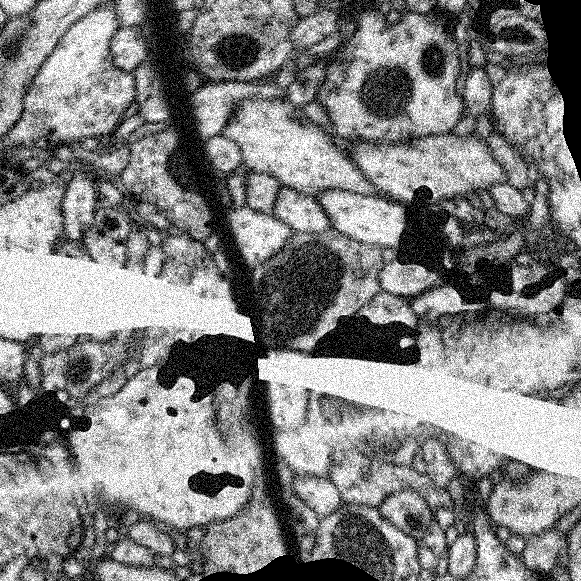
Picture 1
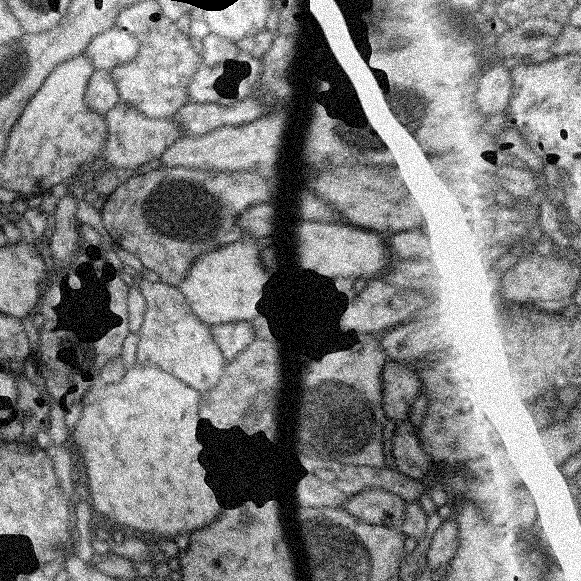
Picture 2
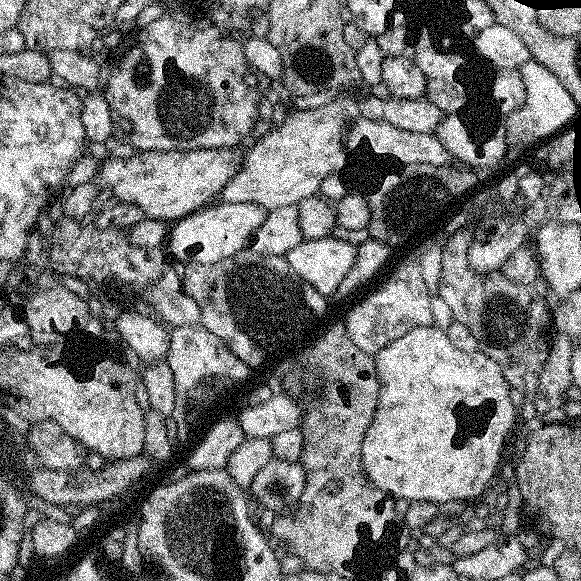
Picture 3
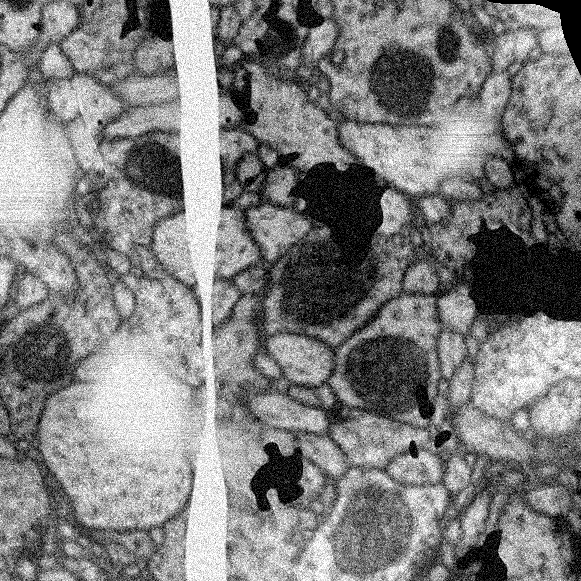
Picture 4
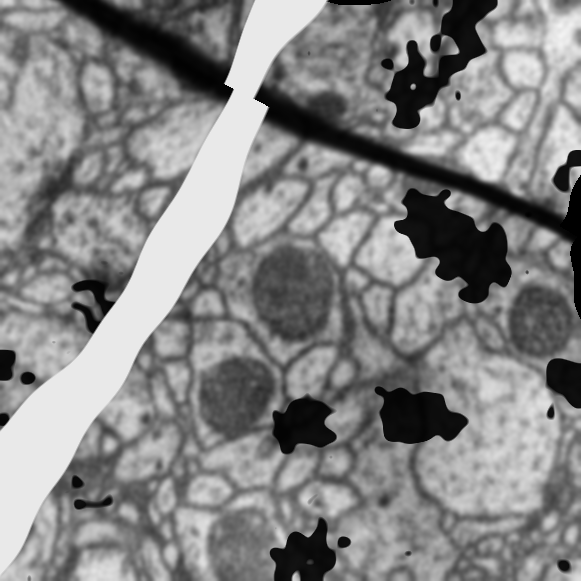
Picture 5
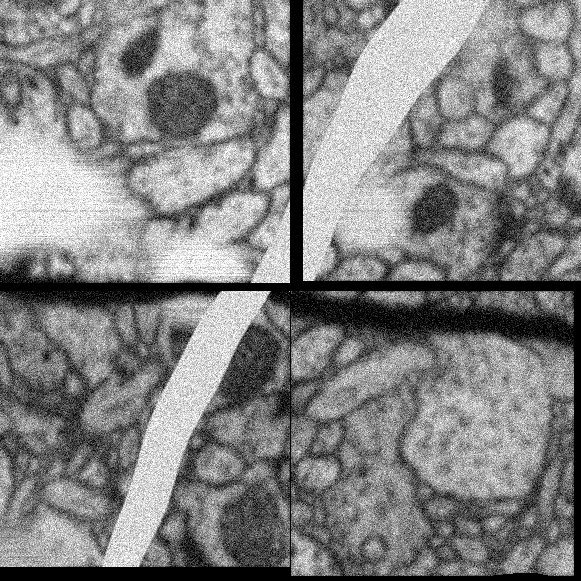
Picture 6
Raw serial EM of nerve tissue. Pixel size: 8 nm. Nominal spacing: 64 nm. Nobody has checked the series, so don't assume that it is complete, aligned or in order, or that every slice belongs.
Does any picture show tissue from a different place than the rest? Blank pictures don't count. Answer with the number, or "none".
none

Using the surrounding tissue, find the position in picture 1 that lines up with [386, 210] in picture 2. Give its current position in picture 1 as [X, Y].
[400, 181]

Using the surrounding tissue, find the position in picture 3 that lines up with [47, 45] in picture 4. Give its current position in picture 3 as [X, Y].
[528, 37]

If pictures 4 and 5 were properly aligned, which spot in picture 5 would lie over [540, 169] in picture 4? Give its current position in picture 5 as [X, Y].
[39, 176]

